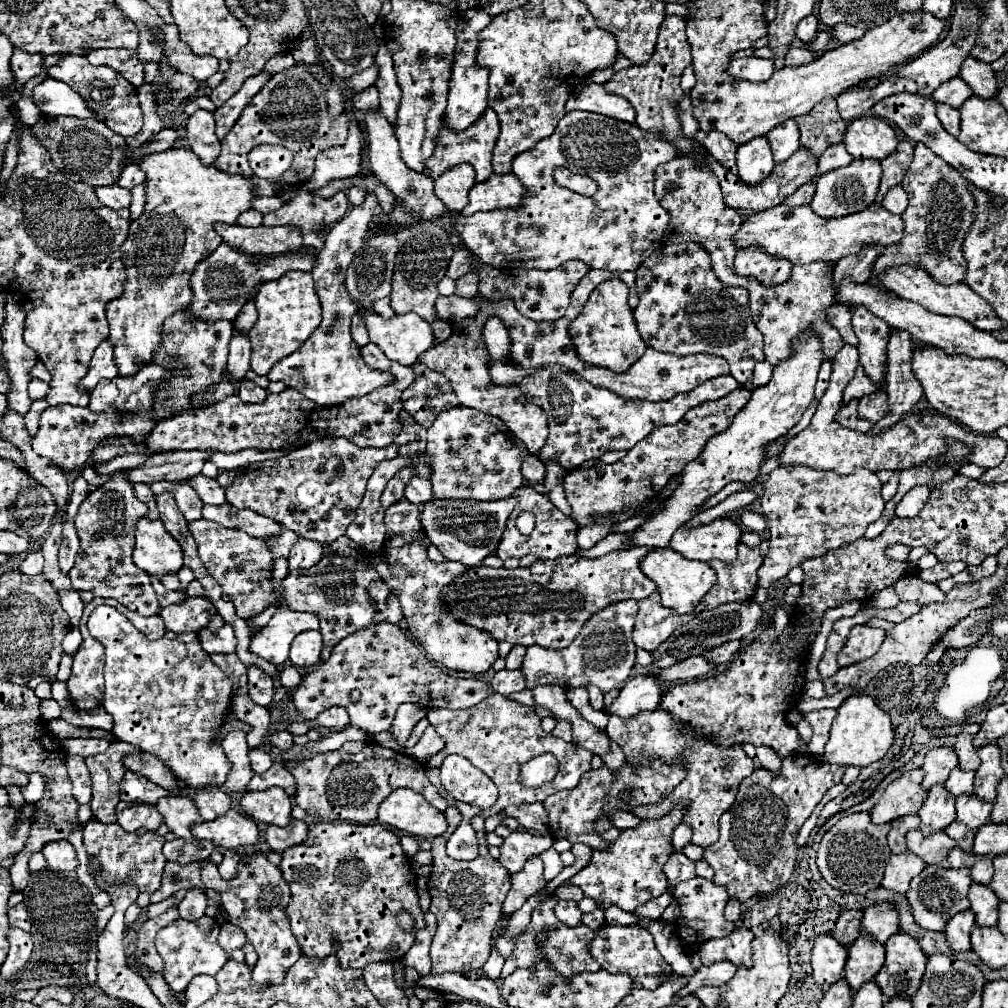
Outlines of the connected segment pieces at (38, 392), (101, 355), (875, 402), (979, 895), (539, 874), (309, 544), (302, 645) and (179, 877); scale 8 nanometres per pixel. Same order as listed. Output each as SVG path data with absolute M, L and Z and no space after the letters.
M33 378L29 382L29 396L31 396L31 400L45 398L47 392L49 392L49 382L43 382L41 378Z
M103 340L95 348L95 354L89 362L89 370L87 370L85 378L81 378L79 386L81 386L81 390L93 390L101 378L113 380L115 376L117 376L117 366L113 364L113 346L107 340Z
M877 390L877 392L859 400L859 416L861 418L879 422L881 418L885 418L885 414L889 414L889 402L887 402L885 390Z
M973 884L969 888L969 902L971 902L971 910L975 912L977 926L995 926L997 924L999 900L989 886Z
M529 858L523 866L521 872L513 874L513 886L503 902L503 914L513 914L517 908L523 906L523 902L537 894L539 890L545 888L545 878L543 878L543 862L541 858Z
M299 540L289 554L289 572L293 570L309 570L323 556L323 546L313 540Z
M305 632L297 634L297 638L291 642L291 654L289 660L293 666L315 666L321 662L321 650L323 650L323 638L321 632Z
M167 862L165 872L163 872L163 880L161 880L161 888L157 892L151 894L151 902L161 902L173 894L177 894L179 890L187 890L187 888L203 888L201 882L201 864L193 862L193 864L177 864L177 862Z

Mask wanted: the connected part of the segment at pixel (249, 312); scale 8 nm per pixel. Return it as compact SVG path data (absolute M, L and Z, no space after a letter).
M247 302L247 304L245 304L245 308L241 310L241 314L237 316L237 320L233 322L233 326L235 326L235 330L237 330L237 332L249 332L249 330L251 330L251 326L255 324L255 320L257 320L255 304L253 304L253 302Z

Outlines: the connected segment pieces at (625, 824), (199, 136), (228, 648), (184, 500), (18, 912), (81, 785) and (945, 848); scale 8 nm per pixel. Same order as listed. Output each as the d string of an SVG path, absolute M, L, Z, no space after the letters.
M613 810L613 812L609 814L609 820L611 820L611 824L613 824L615 828L619 828L619 830L623 830L623 828L633 828L633 826L639 824L639 818L637 818L635 814L627 812L627 810Z
M197 110L187 120L187 142L189 148L201 158L203 164L213 164L219 156L221 142L215 136L215 120L209 110Z
M225 624L215 634L211 634L209 630L201 630L199 640L207 654L231 654L237 648L237 638L235 638L231 624Z
M153 482L151 490L155 494L171 492L173 498L177 500L177 506L183 512L183 516L185 516L187 522L201 518L201 506L203 506L203 502L201 502L201 498L197 496L197 492L187 482Z
M25 902L9 908L9 914L7 916L9 916L9 924L11 926L17 926L17 928L29 932L31 922L29 922L29 914L27 914L27 908L25 908Z
M67 756L67 770L73 784L73 796L79 804L91 802L91 778L81 756Z
M919 830L907 832L907 848L917 854L927 866L939 864L943 868L949 868L947 854L957 846L945 832L935 832L931 836L923 836Z

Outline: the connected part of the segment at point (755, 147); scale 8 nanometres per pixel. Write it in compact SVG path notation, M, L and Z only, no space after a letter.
M767 136L753 138L749 140L749 144L741 144L737 150L737 166L739 178L747 184L757 184L767 178L775 166Z

